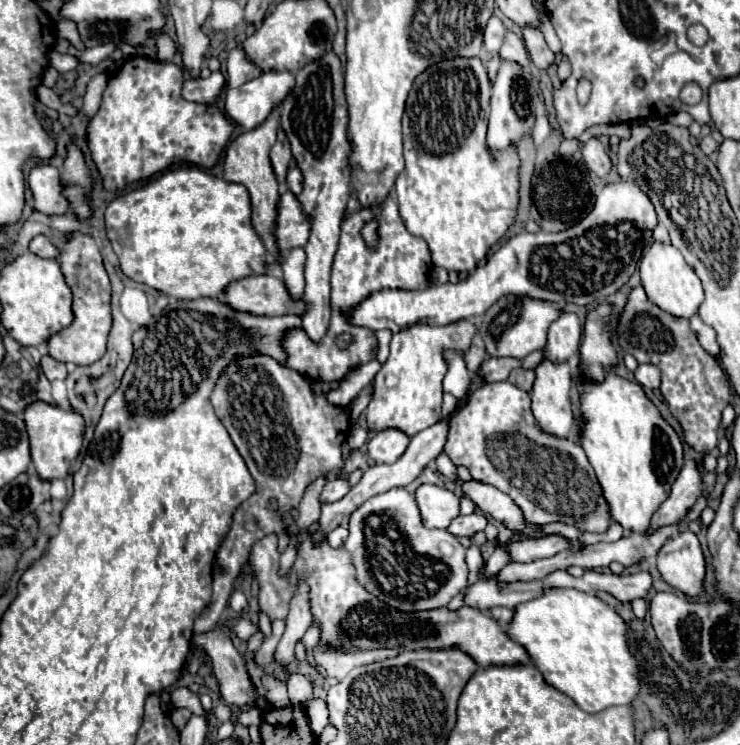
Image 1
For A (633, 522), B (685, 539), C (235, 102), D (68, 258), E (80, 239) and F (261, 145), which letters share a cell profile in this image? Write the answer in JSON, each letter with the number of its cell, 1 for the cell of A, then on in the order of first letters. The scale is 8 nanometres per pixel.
{"A":1,"B":2,"C":3,"D":4,"E":4,"F":5}

